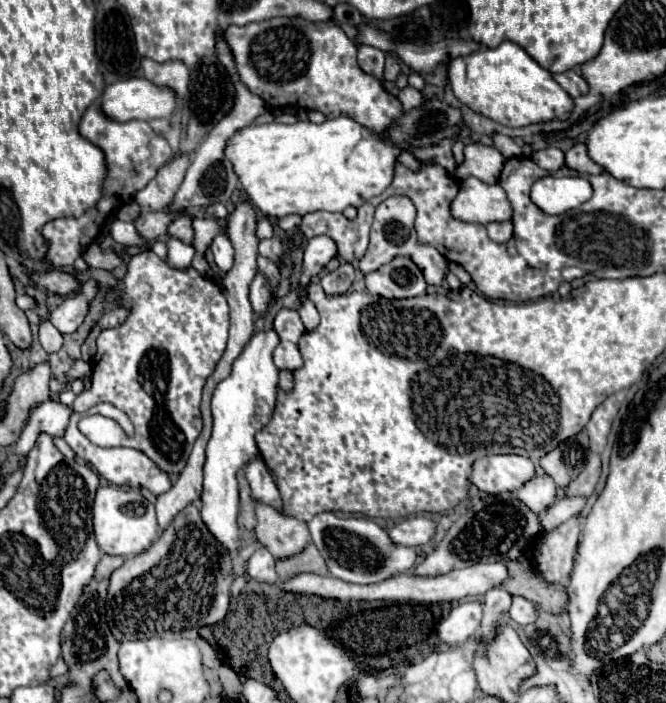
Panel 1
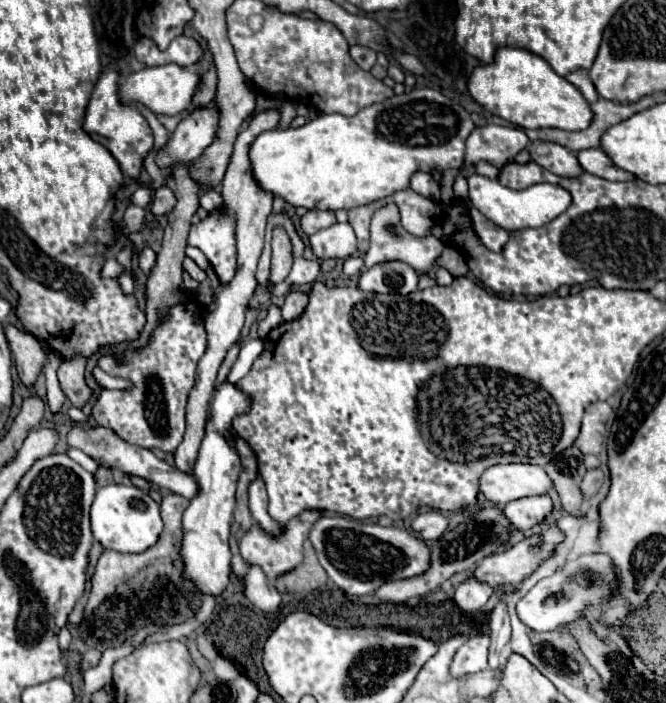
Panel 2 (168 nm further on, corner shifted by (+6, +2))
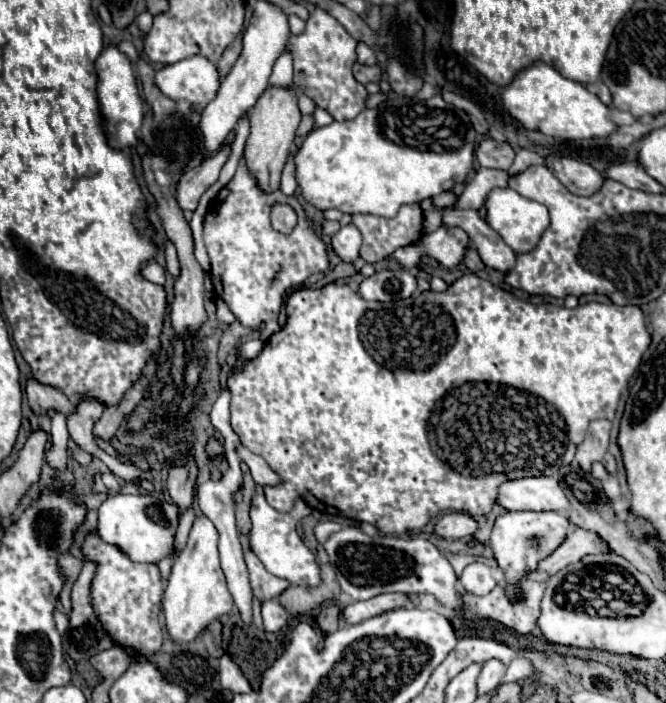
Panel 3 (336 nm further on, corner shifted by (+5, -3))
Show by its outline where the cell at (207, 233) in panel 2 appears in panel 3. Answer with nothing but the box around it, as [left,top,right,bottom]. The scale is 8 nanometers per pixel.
[204,161,328,329]

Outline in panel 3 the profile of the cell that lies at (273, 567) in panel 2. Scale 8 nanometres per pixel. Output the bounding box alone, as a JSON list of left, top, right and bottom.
[244,549,292,601]

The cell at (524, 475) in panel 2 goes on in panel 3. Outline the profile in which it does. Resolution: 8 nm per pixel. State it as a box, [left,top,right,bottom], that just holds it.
[498,477,568,511]

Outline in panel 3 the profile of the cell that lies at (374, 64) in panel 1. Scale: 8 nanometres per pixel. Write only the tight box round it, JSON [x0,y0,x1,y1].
[356,43,376,65]

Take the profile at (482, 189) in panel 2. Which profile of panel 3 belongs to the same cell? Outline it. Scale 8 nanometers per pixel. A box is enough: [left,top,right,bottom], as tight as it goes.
[484,187,550,253]

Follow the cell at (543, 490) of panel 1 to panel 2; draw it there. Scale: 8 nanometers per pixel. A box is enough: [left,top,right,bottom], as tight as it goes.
[503,494,553,532]

